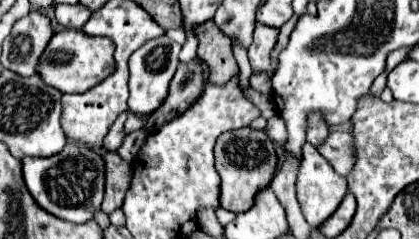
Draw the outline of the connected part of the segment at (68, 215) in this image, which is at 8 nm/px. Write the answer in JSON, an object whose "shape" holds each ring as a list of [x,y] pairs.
{"shape":[[[69,143],[59,155],[51,159],[25,157],[23,181],[41,209],[71,223],[85,223],[93,219],[103,199],[103,153],[95,153],[87,147],[75,147],[75,143]]]}

